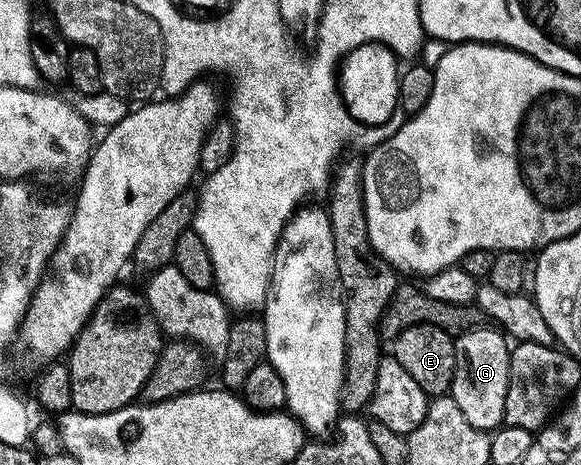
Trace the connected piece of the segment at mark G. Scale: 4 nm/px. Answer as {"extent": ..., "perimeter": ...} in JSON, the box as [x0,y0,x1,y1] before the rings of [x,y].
{"extent":[450,327,511,431],"perimeter":[[[495,327],[474,329],[455,338],[455,354],[457,367],[453,371],[450,397],[473,427],[484,431],[500,428],[505,415],[505,391],[509,391],[511,349],[508,338]]]}

